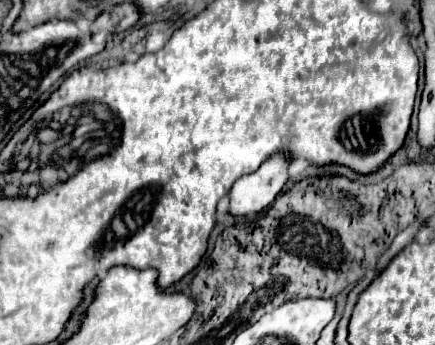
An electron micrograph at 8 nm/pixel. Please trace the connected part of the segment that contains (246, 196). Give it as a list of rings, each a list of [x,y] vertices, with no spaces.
[[[278,152],[272,154],[256,172],[238,178],[230,190],[230,212],[234,216],[256,216],[270,206],[288,182],[288,166],[290,156]]]

